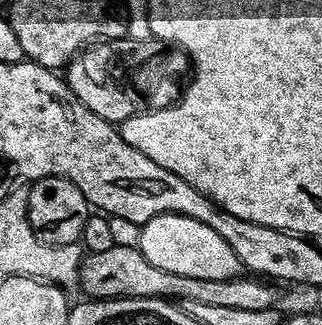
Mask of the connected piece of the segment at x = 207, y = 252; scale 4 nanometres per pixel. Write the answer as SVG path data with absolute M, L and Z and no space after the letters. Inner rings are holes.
M163 214L140 225L139 247L147 262L174 274L187 274L187 278L226 280L242 271L239 258L235 258L235 250L231 250L231 246L223 242L211 226L203 226L203 222L195 222L195 218L179 214Z

